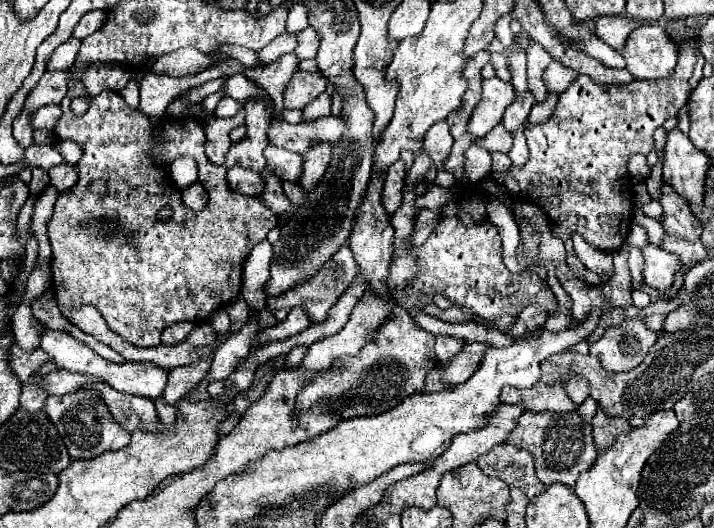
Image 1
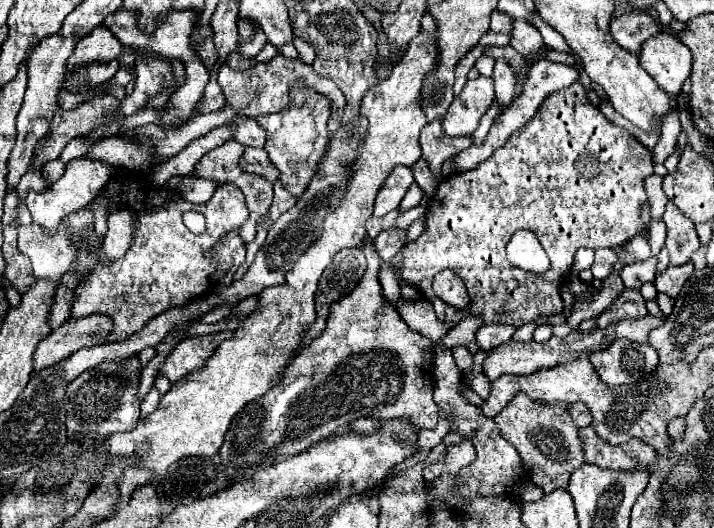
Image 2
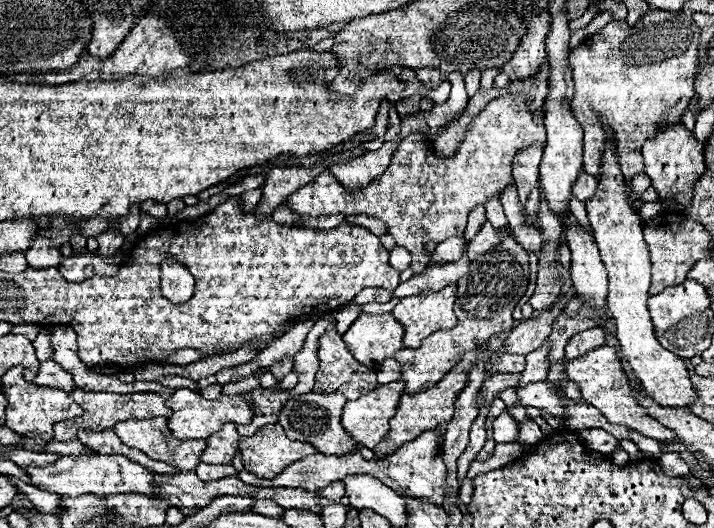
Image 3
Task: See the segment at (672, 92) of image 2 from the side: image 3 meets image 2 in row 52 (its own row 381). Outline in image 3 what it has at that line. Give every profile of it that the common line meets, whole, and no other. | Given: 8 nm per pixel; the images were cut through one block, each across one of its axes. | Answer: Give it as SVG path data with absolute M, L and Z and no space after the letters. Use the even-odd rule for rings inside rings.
M608 130L606 150L602 156L602 170L598 176L600 184L598 184L598 190L594 192L594 196L586 202L588 220L592 226L594 238L598 242L602 262L608 270L606 308L616 324L614 336L620 342L620 356L628 362L634 376L642 384L644 392L666 408L690 410L690 406L698 398L698 394L690 382L690 372L680 356L676 356L674 352L660 346L660 342L656 340L654 330L652 330L650 314L646 308L646 298L648 298L648 288L650 288L648 246L642 236L640 216L630 204L628 184L624 182L624 176L620 172L616 140L612 136L614 134Z

